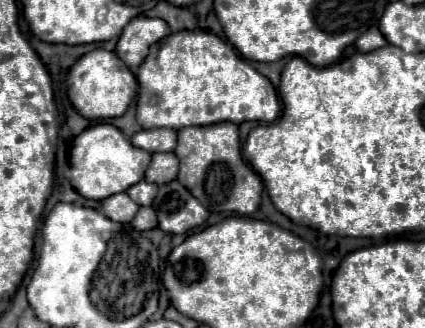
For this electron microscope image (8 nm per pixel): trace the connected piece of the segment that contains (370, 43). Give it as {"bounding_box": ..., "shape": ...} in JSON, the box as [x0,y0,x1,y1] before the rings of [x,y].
{"bounding_box":[355,28,387,52],"shape":[[[369,28],[369,32],[365,32],[357,38],[355,46],[359,52],[373,52],[377,48],[387,46],[387,40],[385,40],[385,36],[381,36],[379,28]]]}

